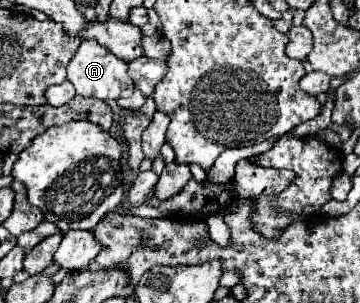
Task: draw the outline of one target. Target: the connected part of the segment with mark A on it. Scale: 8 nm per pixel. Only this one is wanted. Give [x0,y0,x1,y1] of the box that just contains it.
[68,40,134,100]

